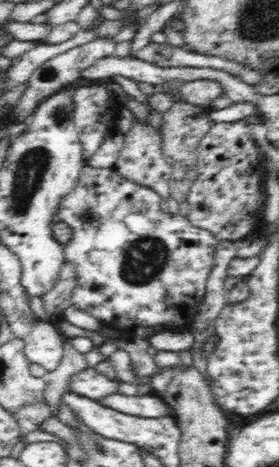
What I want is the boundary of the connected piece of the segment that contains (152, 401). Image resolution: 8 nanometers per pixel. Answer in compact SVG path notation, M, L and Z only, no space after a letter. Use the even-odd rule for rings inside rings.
M116 393L100 398L97 402L117 412L141 418L158 419L173 416L172 409L163 402L161 395L156 393L145 396L122 396Z

